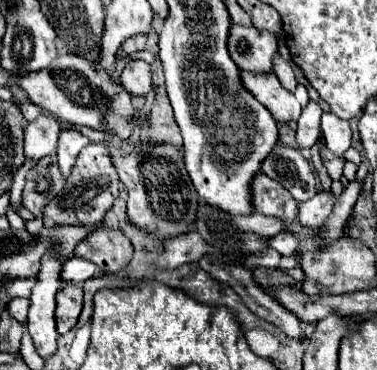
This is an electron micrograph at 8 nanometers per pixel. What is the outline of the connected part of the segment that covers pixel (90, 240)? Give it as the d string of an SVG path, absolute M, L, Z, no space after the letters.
M99 226L95 234L89 234L83 242L79 242L75 256L91 258L91 262L109 274L127 268L133 258L133 246L121 230Z

